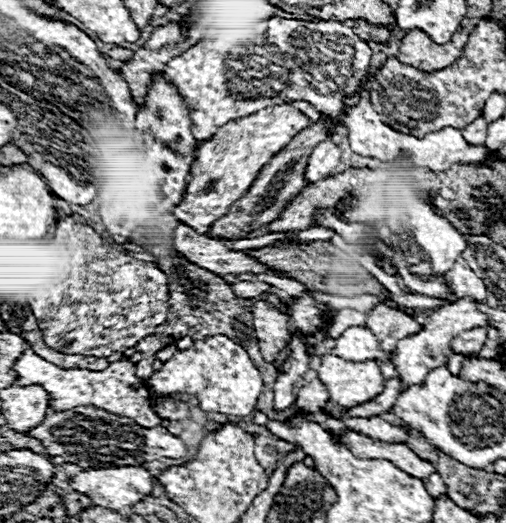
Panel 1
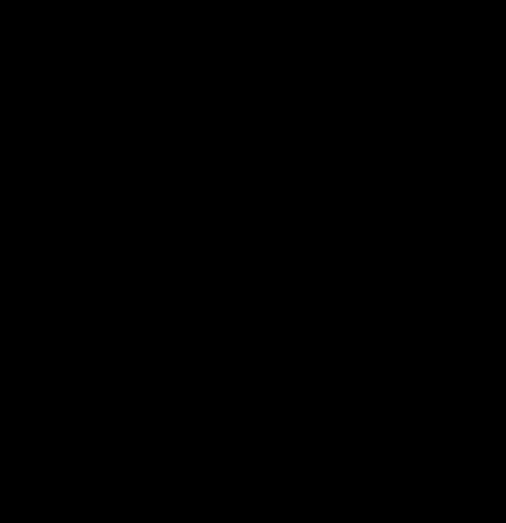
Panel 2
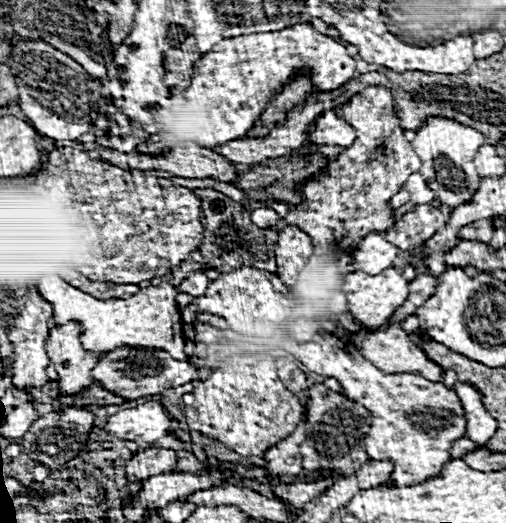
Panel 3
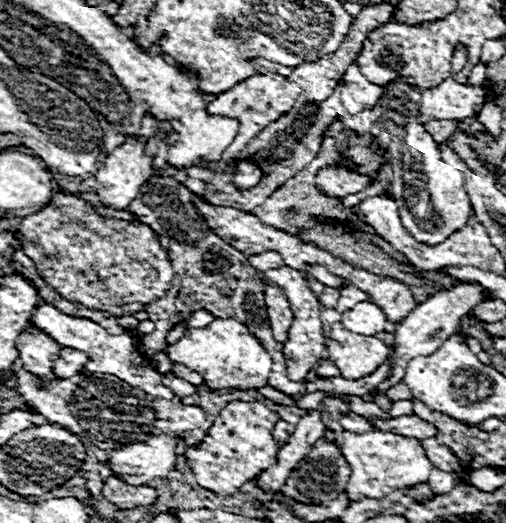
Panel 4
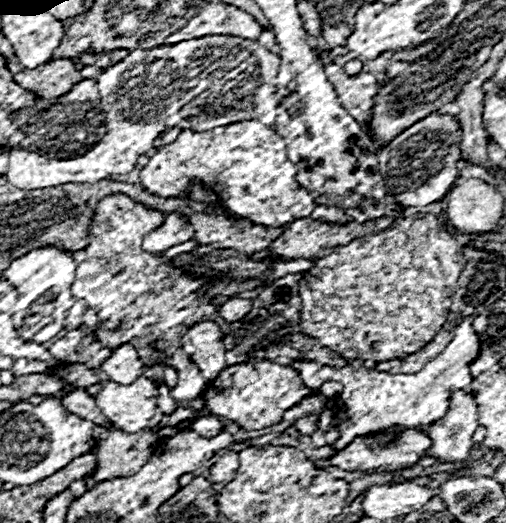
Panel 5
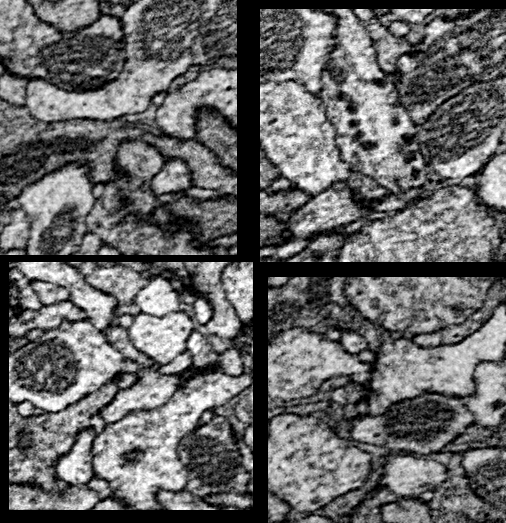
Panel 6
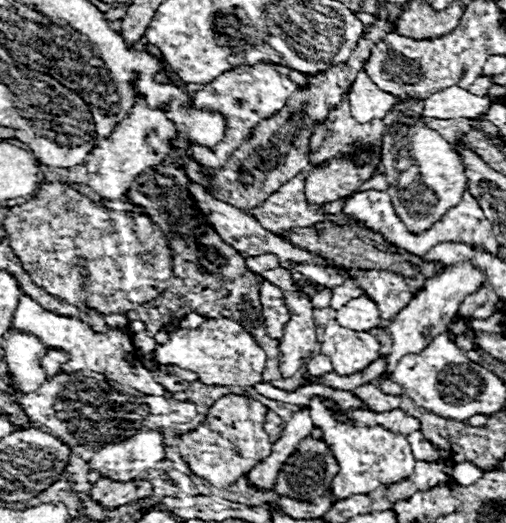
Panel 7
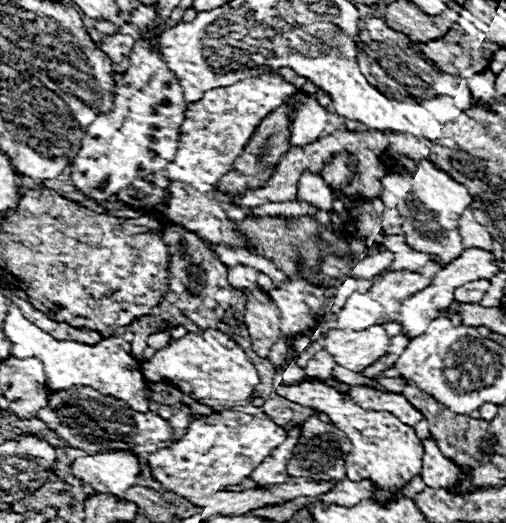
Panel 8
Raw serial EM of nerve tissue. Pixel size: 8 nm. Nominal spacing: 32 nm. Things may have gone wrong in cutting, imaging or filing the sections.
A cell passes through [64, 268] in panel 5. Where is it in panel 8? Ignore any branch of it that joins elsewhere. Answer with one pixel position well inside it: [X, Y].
[430, 201]

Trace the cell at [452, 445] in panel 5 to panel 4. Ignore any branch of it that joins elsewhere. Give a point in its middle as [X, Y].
[40, 350]

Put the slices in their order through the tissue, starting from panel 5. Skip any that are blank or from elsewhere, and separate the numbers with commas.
5, 3, 6, 8, 1, 7, 4

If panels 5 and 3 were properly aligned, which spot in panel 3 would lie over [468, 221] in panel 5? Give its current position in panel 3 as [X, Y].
[15, 163]

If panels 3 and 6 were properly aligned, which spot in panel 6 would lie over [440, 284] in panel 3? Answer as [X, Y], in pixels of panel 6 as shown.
[97, 334]

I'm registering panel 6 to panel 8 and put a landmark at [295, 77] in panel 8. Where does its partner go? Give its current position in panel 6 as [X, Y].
[186, 76]

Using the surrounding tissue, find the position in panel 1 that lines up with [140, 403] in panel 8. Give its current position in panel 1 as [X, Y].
[146, 420]

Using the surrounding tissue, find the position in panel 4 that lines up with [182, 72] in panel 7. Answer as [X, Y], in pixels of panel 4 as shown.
[197, 81]

